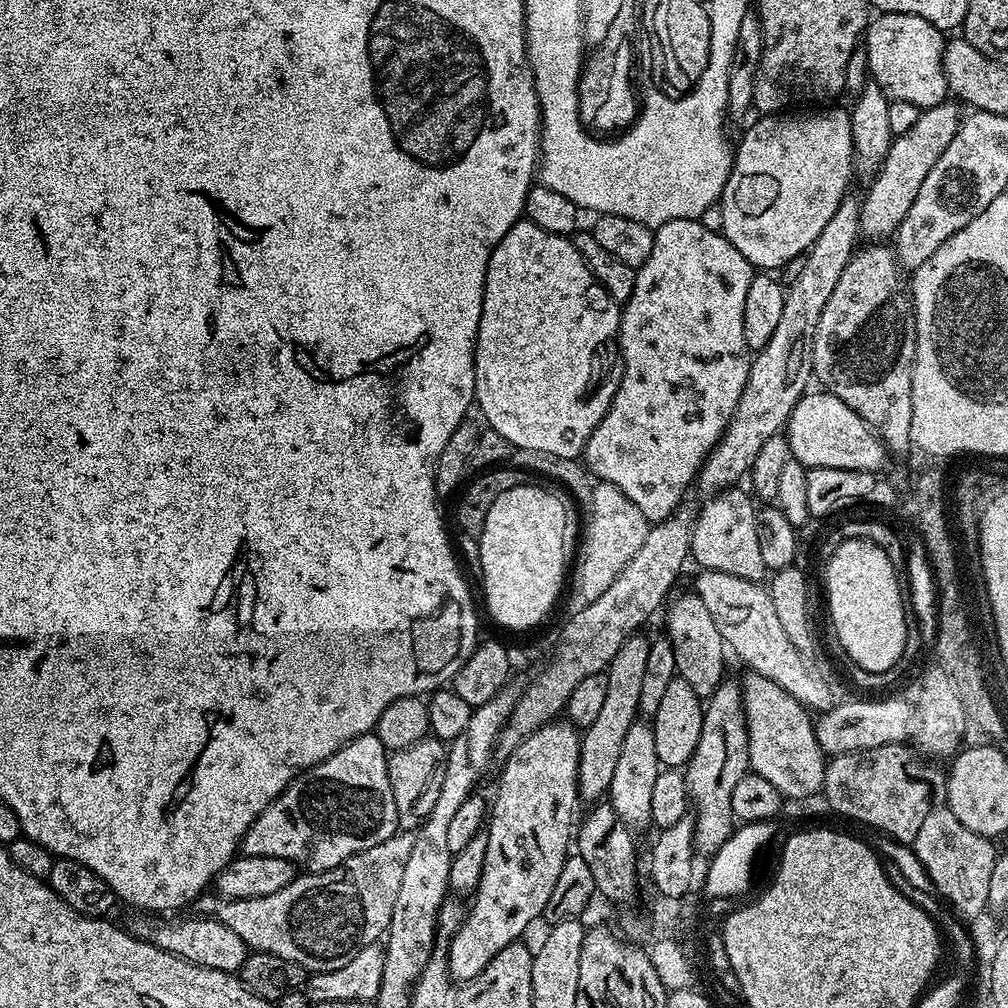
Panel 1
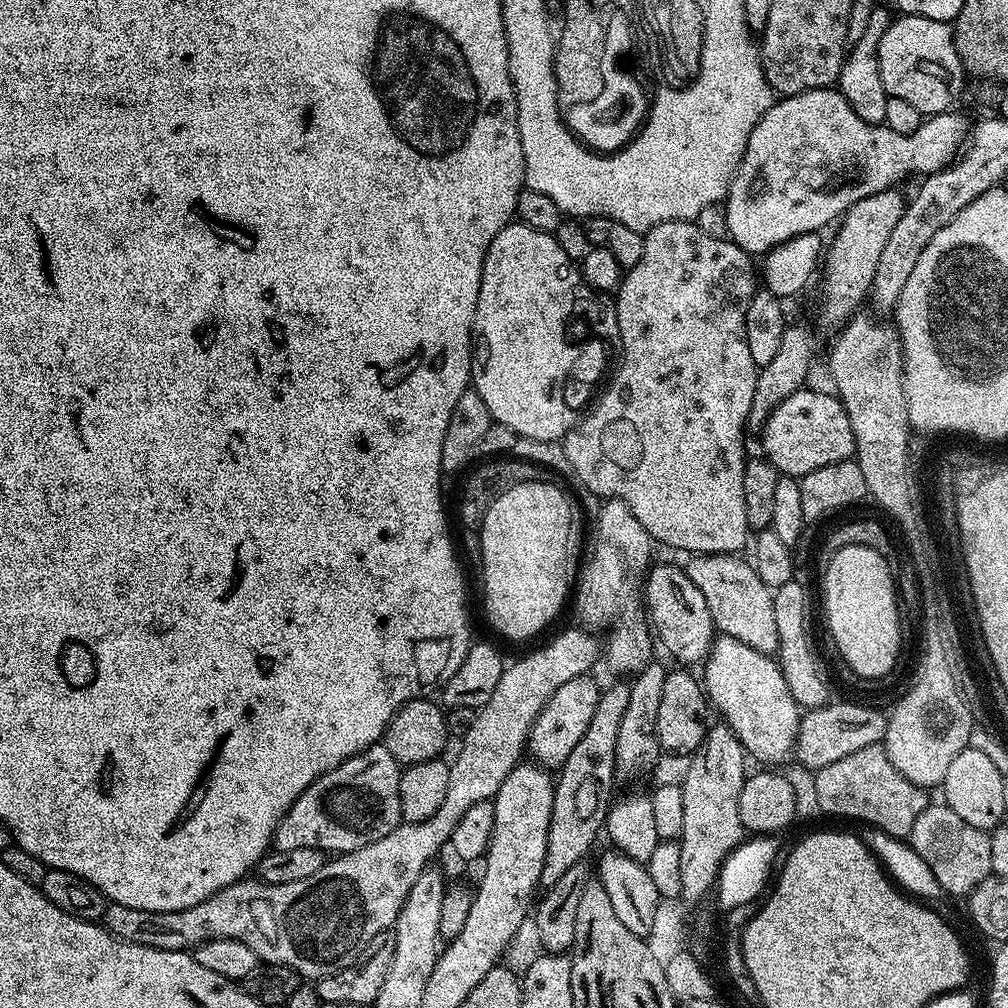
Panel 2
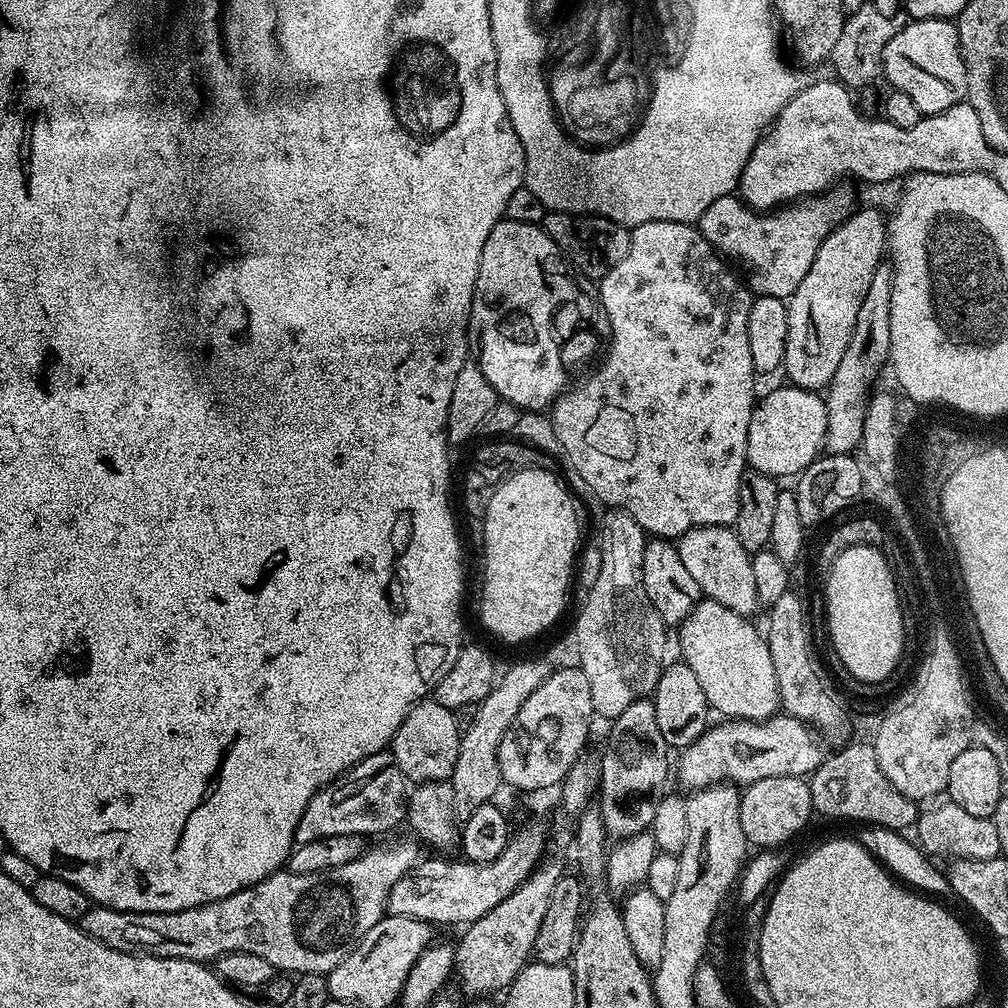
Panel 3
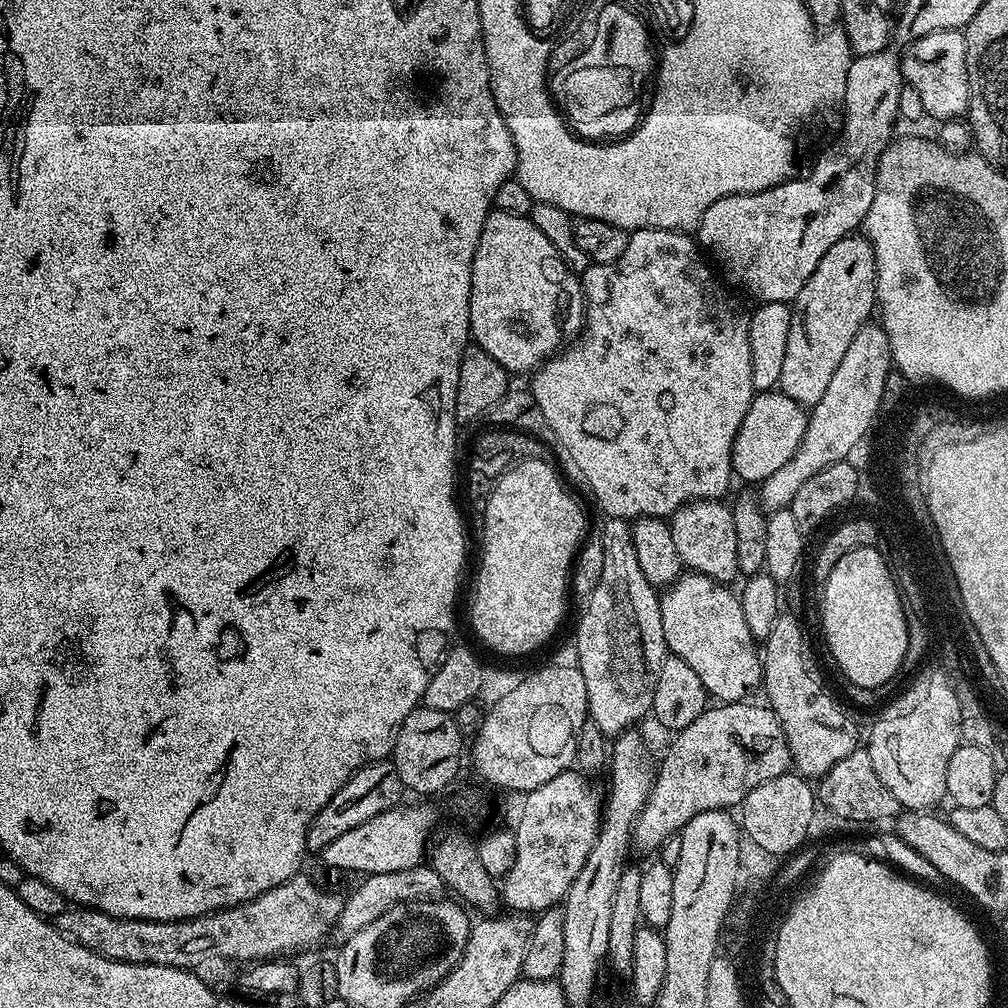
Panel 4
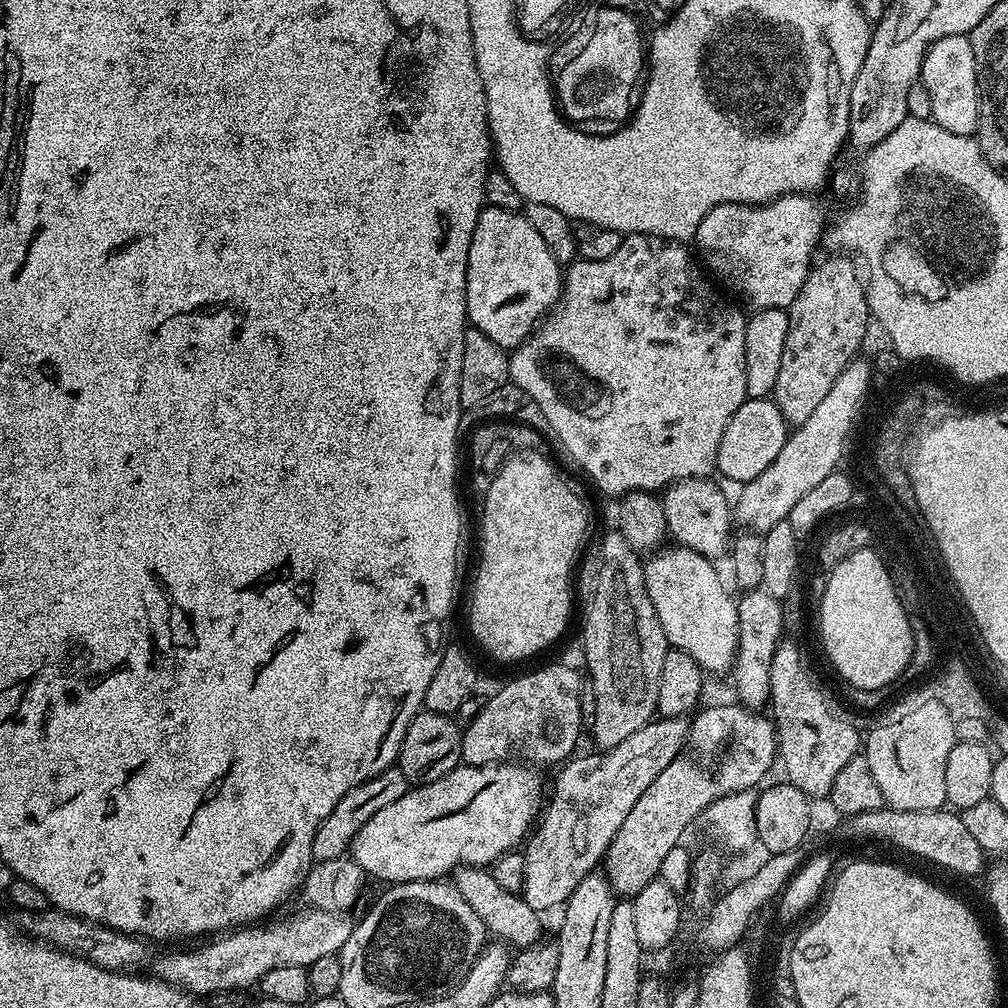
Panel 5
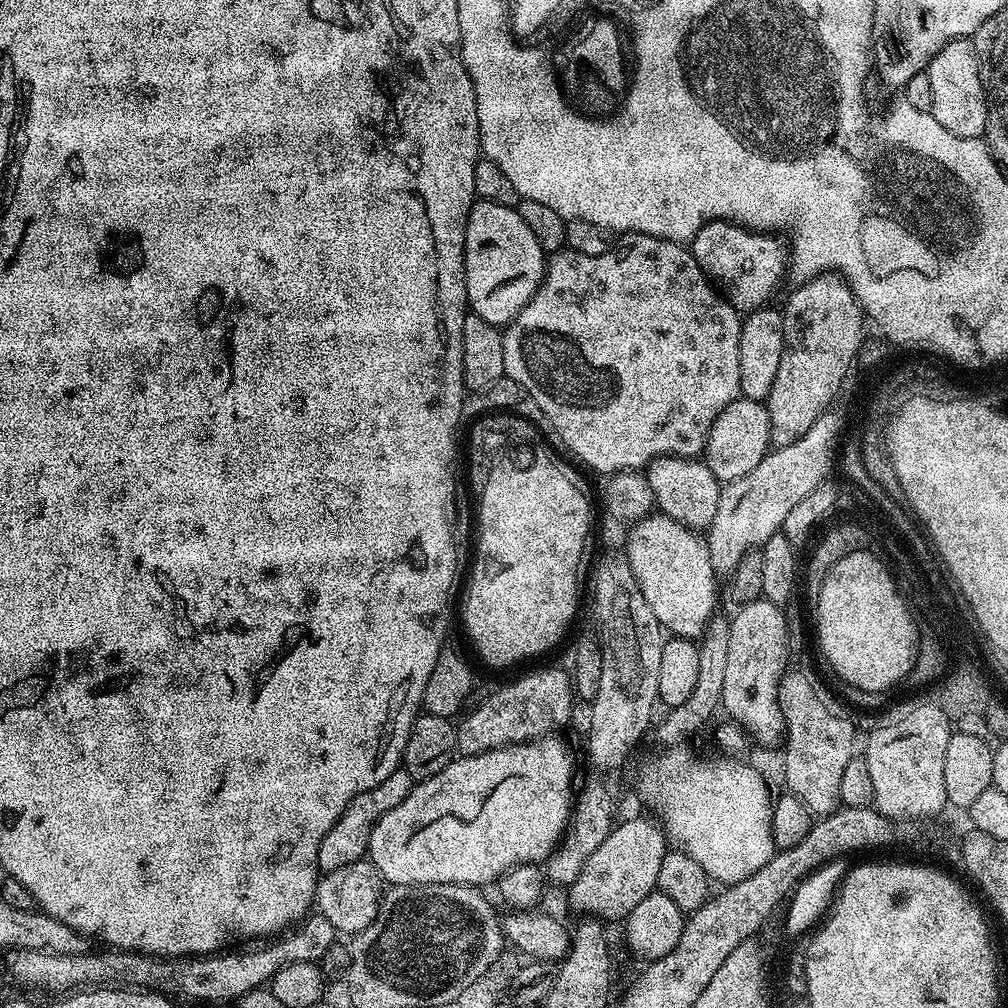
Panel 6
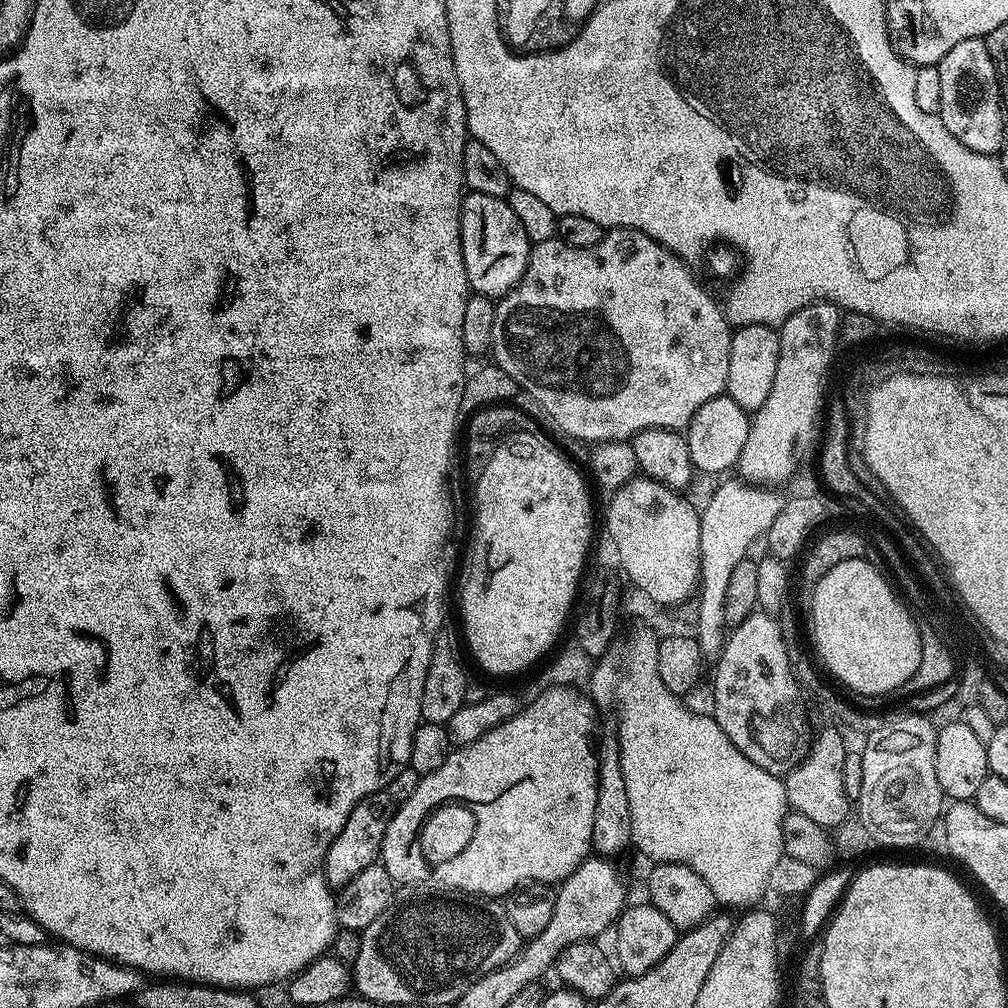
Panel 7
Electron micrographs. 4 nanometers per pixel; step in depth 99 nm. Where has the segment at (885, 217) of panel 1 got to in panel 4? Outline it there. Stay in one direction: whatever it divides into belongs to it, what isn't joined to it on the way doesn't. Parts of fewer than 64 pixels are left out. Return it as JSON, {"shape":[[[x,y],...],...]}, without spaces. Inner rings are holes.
{"shape":[[[863,234],[843,236],[826,254],[822,254],[822,262],[810,274],[806,286],[797,294],[791,305],[792,317],[790,318],[790,338],[786,338],[786,359],[782,361],[782,378],[778,388],[786,398],[790,398],[801,406],[811,406],[822,398],[826,385],[834,370],[838,370],[842,358],[854,342],[854,334],[863,324],[869,323],[871,314],[877,307],[876,302],[876,255],[868,237]]]}

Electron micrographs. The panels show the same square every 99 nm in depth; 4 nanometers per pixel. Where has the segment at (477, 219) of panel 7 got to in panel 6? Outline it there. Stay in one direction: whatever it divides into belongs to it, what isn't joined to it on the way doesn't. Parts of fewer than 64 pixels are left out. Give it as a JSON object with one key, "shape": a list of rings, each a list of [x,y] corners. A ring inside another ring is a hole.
{"shape":[[[477,199],[468,215],[466,226],[466,242],[464,243],[464,281],[468,306],[486,322],[497,326],[506,326],[515,320],[518,313],[530,302],[530,298],[538,290],[544,280],[546,253],[544,247],[534,238],[530,226],[522,222],[519,211],[510,206],[498,206],[498,202]]]}

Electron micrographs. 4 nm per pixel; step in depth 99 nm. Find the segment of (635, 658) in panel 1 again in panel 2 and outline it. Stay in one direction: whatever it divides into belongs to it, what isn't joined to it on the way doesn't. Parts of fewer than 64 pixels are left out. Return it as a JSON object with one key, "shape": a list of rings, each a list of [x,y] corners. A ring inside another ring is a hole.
{"shape":[[[627,683],[605,687],[598,698],[598,706],[590,717],[590,726],[582,734],[578,746],[570,750],[570,758],[558,769],[555,777],[556,793],[554,810],[546,844],[546,862],[542,866],[541,885],[545,889],[554,886],[570,866],[581,863],[584,855],[592,848],[596,835],[601,835],[608,819],[608,810],[614,803],[612,787],[618,784],[616,778],[616,751],[618,730],[630,703],[630,688]]]}

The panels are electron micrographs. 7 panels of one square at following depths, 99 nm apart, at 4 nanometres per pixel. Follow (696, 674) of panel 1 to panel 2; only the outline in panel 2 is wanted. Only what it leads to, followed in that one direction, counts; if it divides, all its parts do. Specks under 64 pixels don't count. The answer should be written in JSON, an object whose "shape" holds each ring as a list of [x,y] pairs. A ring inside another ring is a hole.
{"shape":[[[672,564],[653,565],[645,576],[642,589],[646,612],[653,631],[663,646],[684,666],[699,665],[707,659],[712,642],[716,637],[715,620],[710,614],[706,598],[690,581],[683,567]]]}

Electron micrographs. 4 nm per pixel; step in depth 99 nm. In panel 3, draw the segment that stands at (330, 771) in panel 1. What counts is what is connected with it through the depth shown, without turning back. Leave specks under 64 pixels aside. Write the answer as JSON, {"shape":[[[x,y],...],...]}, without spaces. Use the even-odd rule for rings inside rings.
{"shape":[[[385,750],[358,762],[339,780],[319,788],[310,798],[306,810],[296,827],[296,844],[314,842],[318,838],[338,835],[380,836],[391,828],[403,825],[406,820],[406,781],[398,770],[391,751]]]}

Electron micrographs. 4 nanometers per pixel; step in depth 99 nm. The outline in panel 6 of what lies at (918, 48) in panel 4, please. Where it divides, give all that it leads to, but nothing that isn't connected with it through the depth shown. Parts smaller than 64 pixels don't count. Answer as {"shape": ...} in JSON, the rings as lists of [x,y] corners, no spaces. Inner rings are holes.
{"shape":[[[961,38],[952,40],[941,52],[932,57],[926,69],[932,87],[934,106],[931,114],[950,134],[958,134],[962,138],[980,138],[988,125],[988,97],[984,95],[984,77],[982,75],[982,60],[978,55],[978,49],[971,39]]]}

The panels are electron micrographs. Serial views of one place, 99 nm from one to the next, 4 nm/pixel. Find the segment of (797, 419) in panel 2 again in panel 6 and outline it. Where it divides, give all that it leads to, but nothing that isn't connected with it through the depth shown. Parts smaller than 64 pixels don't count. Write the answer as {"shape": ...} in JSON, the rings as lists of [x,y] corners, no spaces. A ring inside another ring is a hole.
{"shape":[[[738,398],[714,418],[708,431],[708,443],[702,459],[716,479],[721,482],[737,480],[742,474],[750,474],[758,462],[768,455],[772,431],[769,430],[768,409],[759,400]]]}

